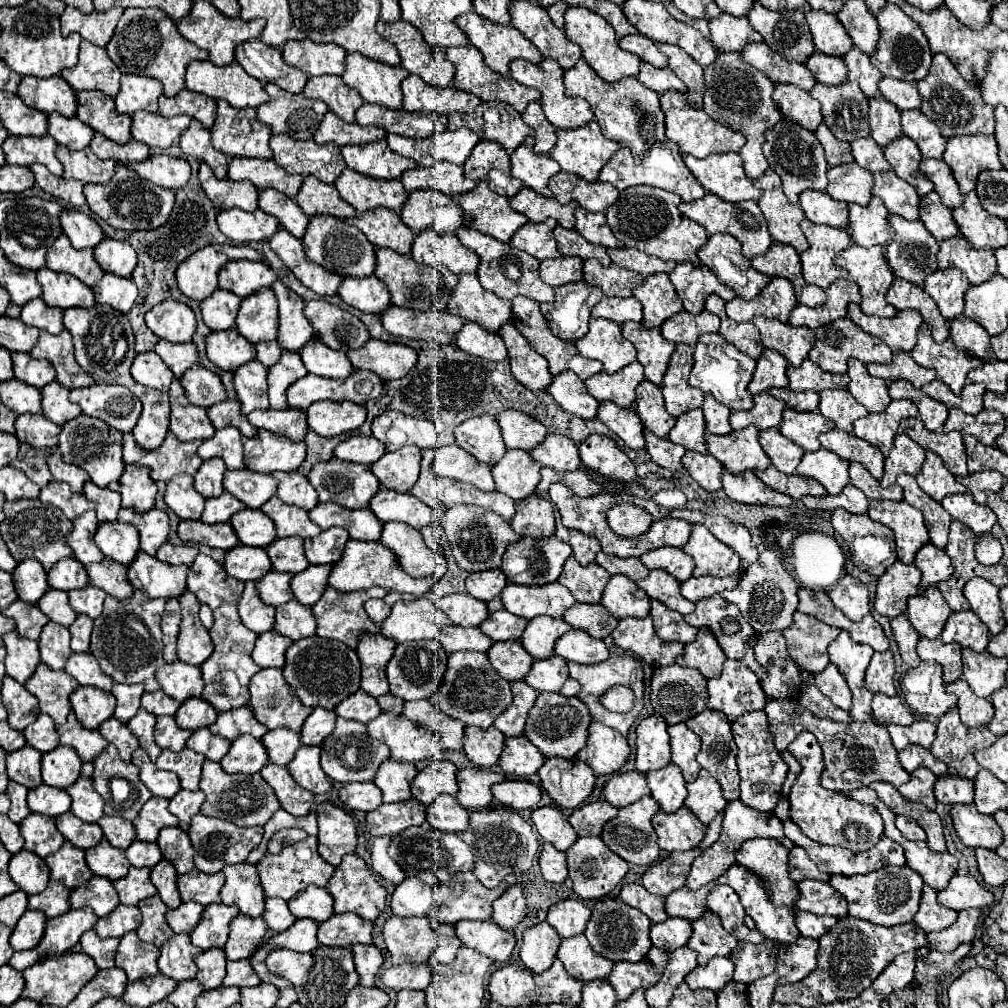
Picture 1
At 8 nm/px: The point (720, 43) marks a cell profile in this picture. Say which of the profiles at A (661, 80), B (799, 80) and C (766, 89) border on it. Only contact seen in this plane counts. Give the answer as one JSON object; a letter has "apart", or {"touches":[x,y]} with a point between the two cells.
{"A":"apart","B":{"touches":[749,43]},"C":{"touches":[729,51]}}

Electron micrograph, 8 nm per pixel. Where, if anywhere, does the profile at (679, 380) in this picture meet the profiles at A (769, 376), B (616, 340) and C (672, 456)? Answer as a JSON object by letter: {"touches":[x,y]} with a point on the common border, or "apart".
{"A":"apart","B":"apart","C":"apart"}

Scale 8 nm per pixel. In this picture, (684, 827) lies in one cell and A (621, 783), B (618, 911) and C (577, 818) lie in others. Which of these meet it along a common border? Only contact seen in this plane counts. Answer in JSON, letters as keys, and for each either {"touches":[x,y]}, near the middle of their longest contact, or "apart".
{"A":"apart","B":"apart","C":"apart"}

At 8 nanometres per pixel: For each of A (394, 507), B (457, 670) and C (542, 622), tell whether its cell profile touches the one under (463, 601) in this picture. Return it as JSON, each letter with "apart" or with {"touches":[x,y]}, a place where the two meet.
{"A":"apart","B":"apart","C":"apart"}

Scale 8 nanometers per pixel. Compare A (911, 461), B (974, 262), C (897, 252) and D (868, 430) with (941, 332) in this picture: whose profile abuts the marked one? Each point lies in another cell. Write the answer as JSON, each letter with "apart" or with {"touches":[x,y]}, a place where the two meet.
{"A":"apart","B":"apart","C":{"touches":[908,281]},"D":"apart"}

